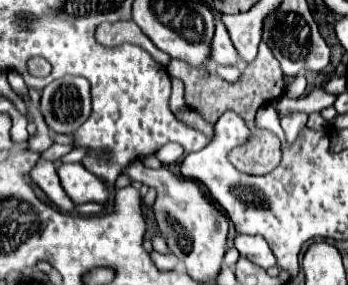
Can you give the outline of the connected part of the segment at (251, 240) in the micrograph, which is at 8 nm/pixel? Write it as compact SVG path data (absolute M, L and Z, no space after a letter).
M239 233L233 239L233 247L241 253L241 257L253 261L255 265L259 265L263 269L269 269L269 267L275 265L273 251L265 243L265 239L261 239L261 235L243 235L243 233Z

